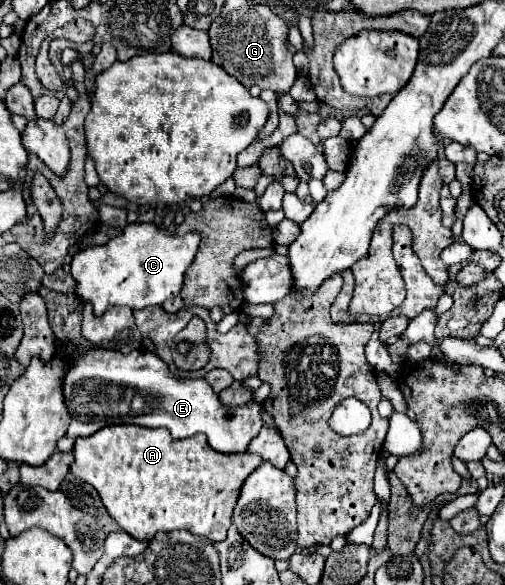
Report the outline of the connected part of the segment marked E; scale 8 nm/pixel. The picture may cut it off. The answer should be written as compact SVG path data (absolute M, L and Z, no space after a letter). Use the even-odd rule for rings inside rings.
M57 342L61 352L67 358L67 372L63 376L63 398L67 404L67 410L71 414L71 424L67 430L67 436L79 438L79 436L91 436L97 430L111 426L111 424L137 424L137 426L149 426L159 428L165 426L173 438L189 438L193 434L207 434L209 446L223 454L241 454L247 452L249 442L257 432L263 428L261 420L261 406L255 402L249 402L245 406L237 408L225 408L217 394L211 390L211 386L205 380L183 380L175 378L167 364L147 350L135 350L129 354L115 354L105 348L77 348L73 342Z

